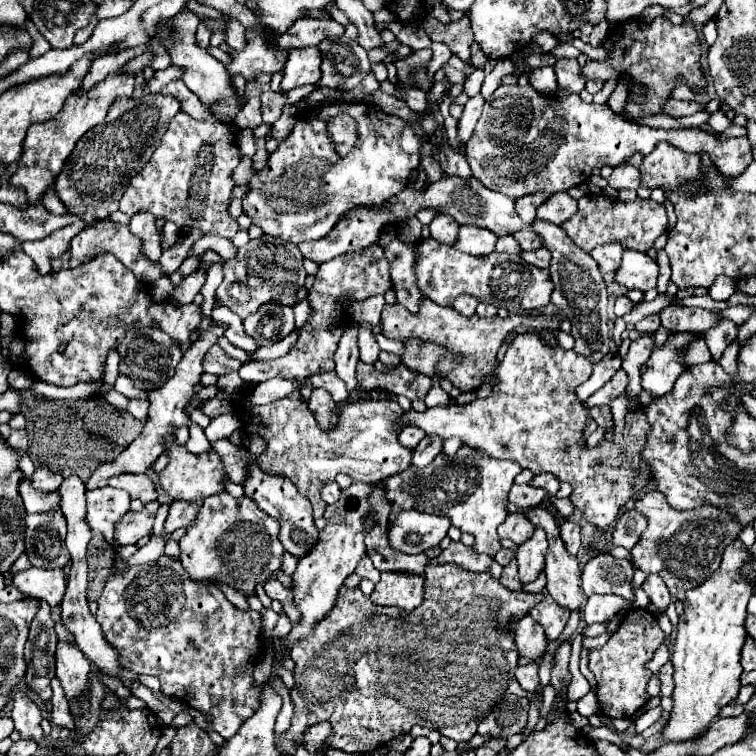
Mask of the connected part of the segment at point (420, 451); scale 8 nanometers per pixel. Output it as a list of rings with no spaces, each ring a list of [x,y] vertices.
[[[425,436],[417,448],[413,450],[413,460],[411,460],[411,466],[415,468],[425,468],[443,448],[443,440],[441,438],[429,438]]]

